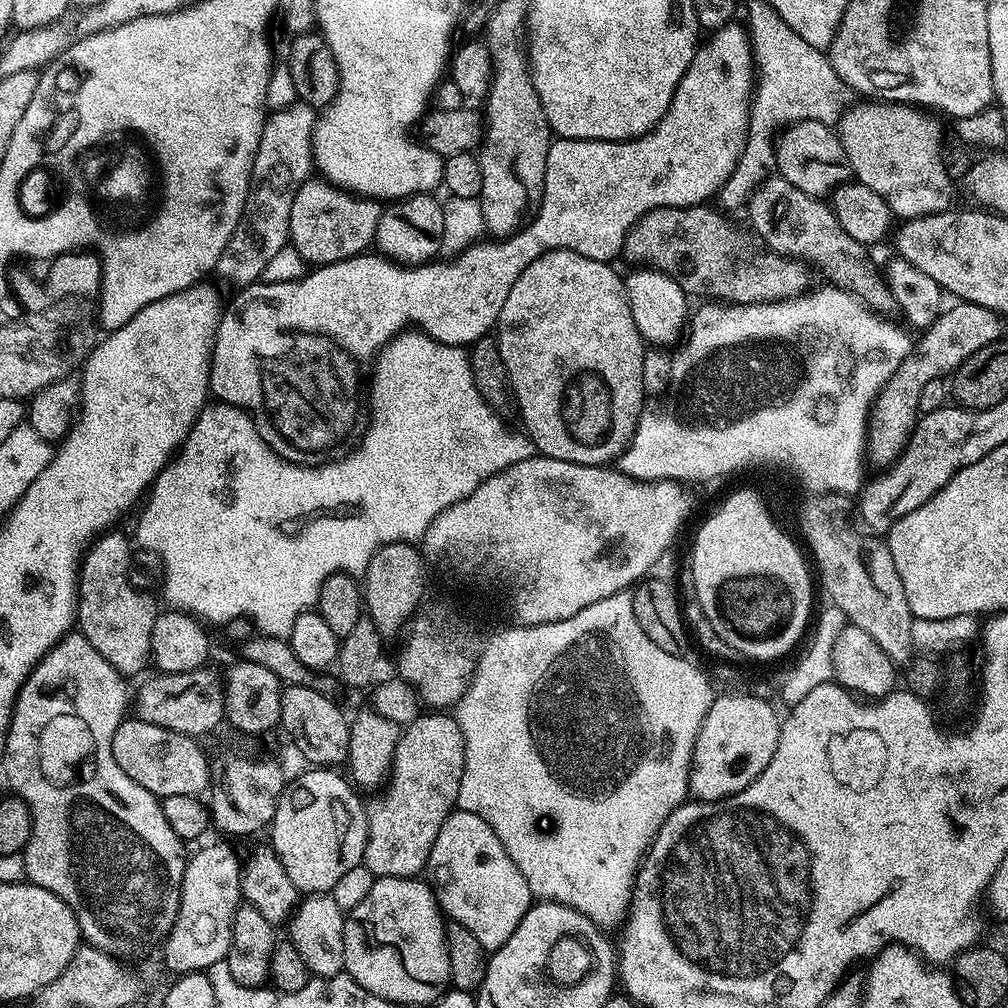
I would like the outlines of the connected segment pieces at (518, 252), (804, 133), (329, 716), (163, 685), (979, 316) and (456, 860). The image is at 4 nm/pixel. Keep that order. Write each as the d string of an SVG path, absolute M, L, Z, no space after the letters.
M736 22L729 23L725 27L715 29L709 36L712 37L709 40L707 37L697 48L696 56L690 62L682 82L678 84L678 90L674 94L666 114L645 136L623 142L618 140L553 139L550 154L546 154L546 178L544 179L544 197L540 200L540 211L519 232L503 238L492 238L492 241L488 241L488 238L481 239L464 249L463 252L455 253L451 258L440 258L426 264L405 266L389 260L383 254L375 254L376 256L361 254L346 258L342 262L317 267L315 270L309 271L312 272L309 276L308 273L301 275L299 280L283 280L277 284L257 282L239 289L235 293L236 297L233 298L232 305L229 308L227 305L223 309L220 325L216 331L216 341L212 351L212 369L208 383L211 395L219 403L233 404L234 407L241 408L248 413L252 417L258 434L266 442L266 446L270 446L270 450L274 450L274 454L280 459L301 466L319 465L321 463L320 456L326 455L335 444L342 443L351 434L352 427L356 424L356 415L360 412L360 360L375 361L384 345L399 336L409 326L415 326L425 336L429 336L431 340L436 340L440 344L471 346L475 340L481 340L497 327L502 314L502 306L506 302L506 294L510 294L510 290L514 286L514 282L518 282L522 270L526 270L526 266L530 266L530 262L534 262L545 250L565 248L571 252L582 254L586 258L612 262L615 261L616 255L619 257L623 253L624 240L628 236L628 232L647 212L653 212L655 208L691 208L711 201L718 189L734 173L734 168L742 158L743 147L746 146L748 116L751 114L753 102L754 67L749 35L741 25L739 28Z
M798 121L787 125L775 141L775 171L803 194L824 198L842 184L849 183L852 167L846 158L846 150L840 145L840 137L831 127L816 121Z
M294 684L284 688L282 694L282 710L280 711L279 727L288 731L290 739L296 743L296 748L309 760L312 766L340 766L347 761L350 746L350 720L344 717L344 712L328 696L323 696L316 686Z
M211 667L195 668L189 672L160 672L152 676L144 685L141 686L140 692L134 698L134 706L140 710L139 719L150 722L154 726L162 726L166 730L174 730L178 734L186 734L193 738L204 738L207 732L212 732L221 723L226 720L224 711L224 695L226 684L216 672L211 672Z
M956 302L953 305L953 308L945 307L939 319L921 335L924 337L915 341L911 356L904 359L876 398L870 414L868 444L871 459L873 456L881 460L881 465L891 464L908 445L908 437L916 428L922 386L931 380L951 377L962 362L966 362L966 358L1003 337L1000 335L1004 332L1005 321L1000 313L977 304Z
M453 810L442 822L442 830L438 830L434 846L430 846L426 880L436 893L441 913L458 926L466 926L486 950L502 947L534 903L522 870L506 854L498 834L478 814L469 812Z

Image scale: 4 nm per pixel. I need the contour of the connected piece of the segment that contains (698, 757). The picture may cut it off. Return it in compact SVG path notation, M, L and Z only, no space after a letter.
M720 694L713 699L692 751L692 769L688 771L688 786L695 799L725 800L750 786L766 770L770 758L774 758L782 723L770 705L757 696Z

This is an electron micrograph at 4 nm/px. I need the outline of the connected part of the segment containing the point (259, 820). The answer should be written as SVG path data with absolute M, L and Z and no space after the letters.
M232 748L220 756L220 772L218 768L218 779L210 792L211 823L234 836L252 836L263 828L265 831L278 810L285 787L284 768L278 761L259 760L248 748Z

